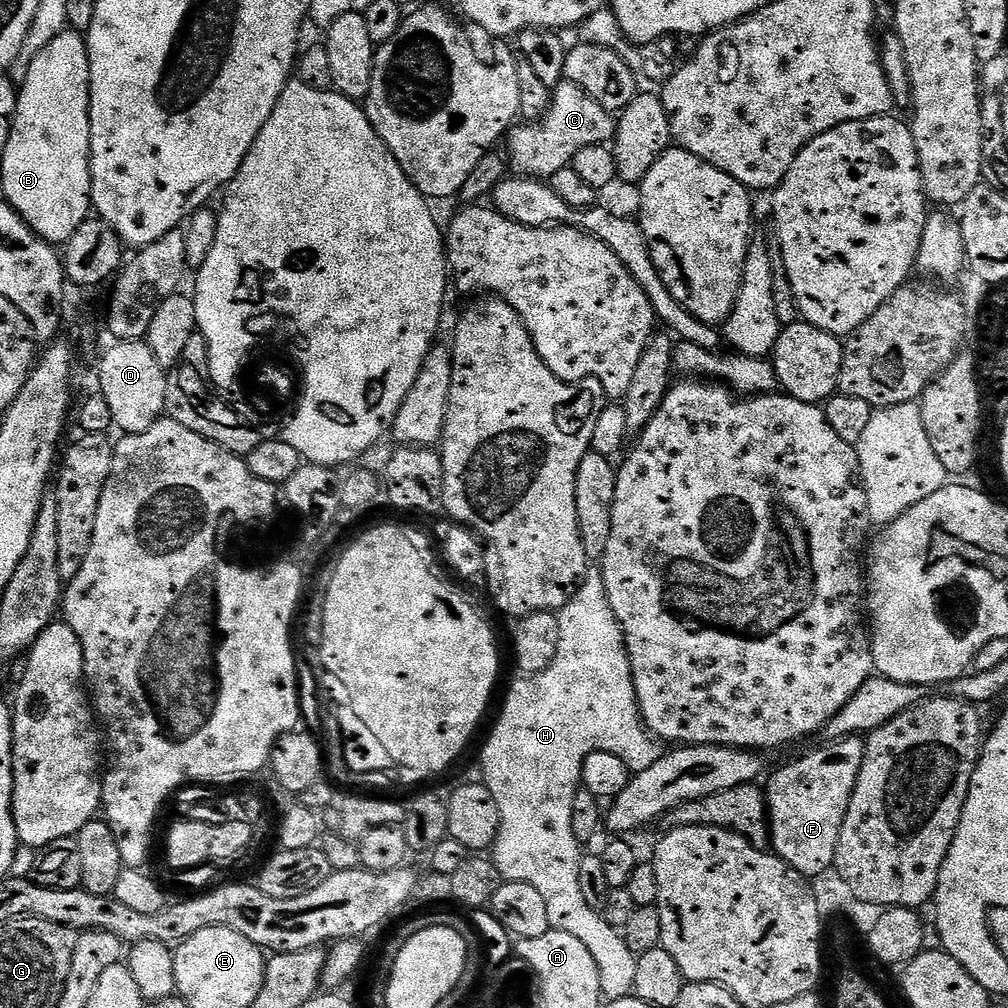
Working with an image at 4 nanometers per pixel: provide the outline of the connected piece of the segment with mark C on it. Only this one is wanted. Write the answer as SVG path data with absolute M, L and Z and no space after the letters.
M560 82L551 93L551 104L548 112L539 122L524 122L513 127L507 133L508 156L506 164L512 168L517 177L531 178L533 181L547 181L549 178L559 176L571 165L574 154L586 146L588 140L597 144L604 144L600 136L608 132L608 128L616 128L616 120L608 124L608 119L613 116L604 105L597 100L592 100L576 84Z

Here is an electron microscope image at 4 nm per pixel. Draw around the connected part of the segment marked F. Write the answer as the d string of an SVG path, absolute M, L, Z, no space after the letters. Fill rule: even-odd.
M849 736L847 738L841 739L839 742L828 742L825 748L820 748L817 752L812 752L809 756L804 756L801 760L796 760L793 764L788 764L776 777L773 778L772 784L776 788L772 788L769 792L766 792L766 816L770 821L772 820L772 844L774 847L775 855L779 856L780 859L787 862L789 866L795 872L799 872L801 876L805 878L817 878L823 875L824 872L831 869L835 862L835 850L839 846L839 836L844 830L844 822L849 818L851 809L851 794L854 792L854 786L856 779L858 778L860 763L863 760L863 752L860 750L861 744L865 741L862 740L859 744L856 742L860 739L860 736Z

